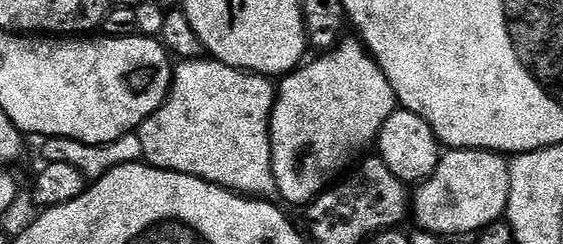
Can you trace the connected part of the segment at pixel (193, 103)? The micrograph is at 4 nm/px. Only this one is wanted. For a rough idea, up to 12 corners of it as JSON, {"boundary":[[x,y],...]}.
{"boundary":[[178,60],[169,96],[102,146],[48,138],[94,181],[157,169],[273,199],[274,82]]}

